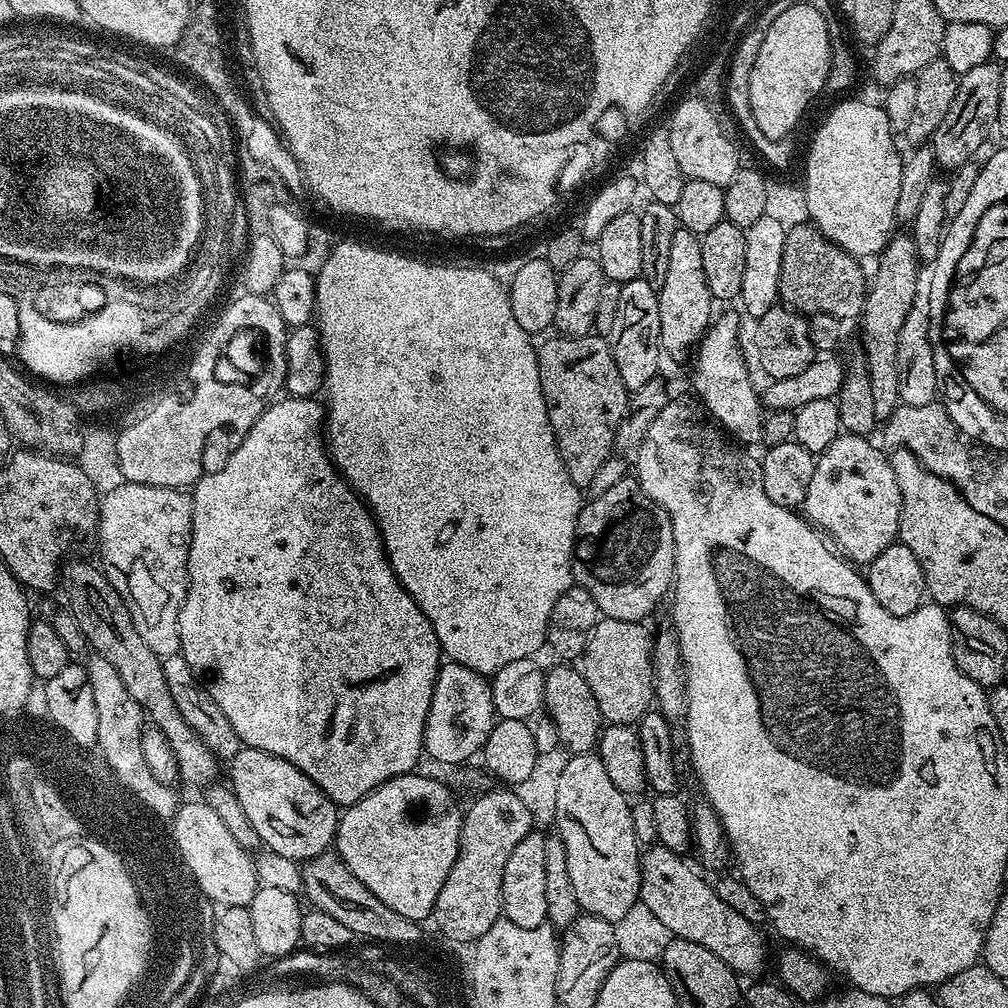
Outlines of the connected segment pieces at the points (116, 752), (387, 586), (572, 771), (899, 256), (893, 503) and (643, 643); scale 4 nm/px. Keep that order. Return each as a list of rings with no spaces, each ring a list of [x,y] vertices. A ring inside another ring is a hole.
[[[125,690],[124,696],[120,696],[118,700],[106,698],[104,704],[94,702],[94,707],[98,709],[97,742],[105,747],[108,760],[119,773],[121,781],[139,792],[157,811],[171,811],[172,803],[178,800],[177,793],[172,792],[170,785],[156,780],[155,774],[144,765],[143,728],[144,724],[146,725],[146,717],[144,709],[138,706],[138,702],[134,702],[134,698],[130,698],[130,690]]]
[[[288,396],[270,403],[258,420],[254,422],[248,435],[242,440],[241,445],[229,456],[224,468],[206,476],[201,476],[191,489],[192,541],[188,551],[188,593],[178,614],[178,630],[180,631],[179,655],[184,656],[197,677],[202,678],[203,683],[206,685],[208,696],[218,706],[218,710],[222,710],[222,714],[226,714],[226,719],[230,722],[230,726],[234,726],[234,734],[238,734],[241,745],[268,751],[270,754],[292,763],[303,774],[308,775],[333,803],[337,806],[347,806],[359,802],[365,794],[374,791],[379,784],[393,780],[396,776],[409,775],[415,769],[412,767],[419,762],[420,756],[422,760],[422,753],[424,752],[424,723],[430,710],[430,702],[432,701],[434,686],[436,685],[436,675],[440,672],[442,653],[438,638],[434,634],[434,626],[430,626],[426,614],[422,614],[422,610],[416,605],[414,598],[400,585],[400,579],[396,577],[396,571],[390,566],[388,556],[384,553],[384,542],[380,539],[380,530],[376,527],[376,519],[368,511],[367,504],[352,491],[347,480],[336,471],[336,466],[332,463],[329,453],[326,451],[326,436],[322,431],[326,424],[326,408],[321,401],[320,404],[318,401],[319,399],[310,396]]]
[[[572,754],[559,775],[557,810],[554,821],[555,835],[566,850],[566,870],[570,870],[570,883],[578,894],[581,909],[587,915],[617,922],[636,905],[640,898],[640,857],[642,846],[634,834],[634,822],[629,797],[610,782],[606,766],[599,755]]]
[[[893,235],[879,253],[880,269],[876,277],[871,277],[864,297],[864,311],[858,317],[860,324],[860,340],[864,343],[862,359],[870,378],[870,390],[874,393],[874,414],[877,421],[887,421],[894,410],[899,408],[900,379],[898,378],[898,333],[902,330],[902,322],[906,322],[906,314],[917,303],[916,287],[920,284],[920,268],[916,247],[911,235]]]
[[[847,434],[837,436],[827,450],[819,453],[814,478],[810,480],[810,490],[806,490],[806,498],[802,505],[803,515],[821,533],[826,534],[827,539],[849,561],[860,566],[867,566],[874,558],[878,558],[878,554],[882,554],[882,550],[886,550],[886,546],[897,543],[900,534],[898,478],[890,466],[887,455],[879,447],[876,449],[871,444],[872,442],[871,439],[862,436],[849,436]]]
[[[600,618],[585,646],[582,671],[601,717],[608,724],[635,726],[653,707],[656,694],[656,669],[652,662],[654,636],[644,627],[639,620],[622,622],[618,618]]]

